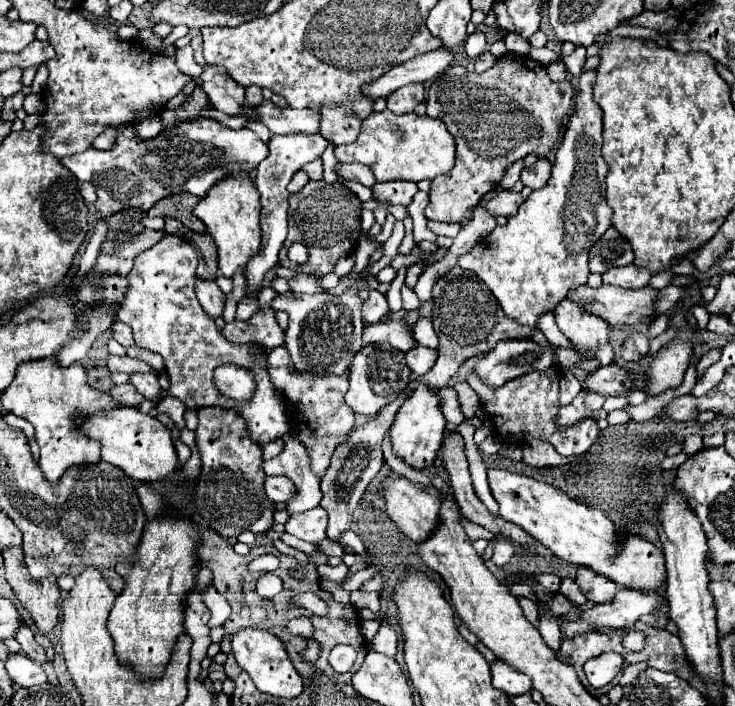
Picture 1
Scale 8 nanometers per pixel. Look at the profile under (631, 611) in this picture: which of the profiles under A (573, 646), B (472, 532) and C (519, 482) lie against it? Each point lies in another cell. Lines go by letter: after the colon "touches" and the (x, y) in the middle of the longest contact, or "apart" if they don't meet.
A: touches (582, 633)
B: apart
C: touches (641, 589)

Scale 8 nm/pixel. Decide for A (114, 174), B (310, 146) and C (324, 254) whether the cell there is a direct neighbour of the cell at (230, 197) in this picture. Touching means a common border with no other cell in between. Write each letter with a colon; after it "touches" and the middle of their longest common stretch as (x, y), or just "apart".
A: touches (223, 180)
B: touches (260, 226)
C: apart

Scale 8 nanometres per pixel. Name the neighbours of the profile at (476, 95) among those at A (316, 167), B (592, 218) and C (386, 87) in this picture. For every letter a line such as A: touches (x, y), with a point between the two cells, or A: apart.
A: apart
B: touches (567, 120)
C: touches (445, 70)

